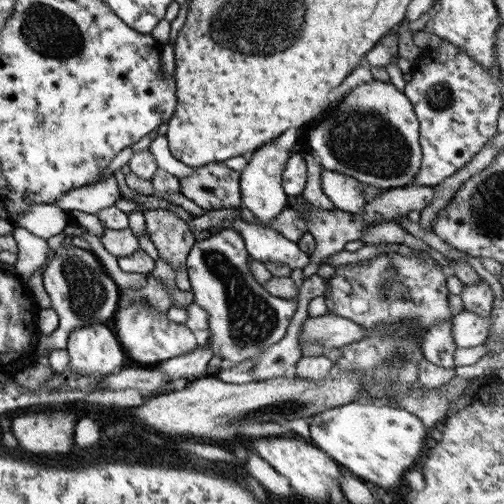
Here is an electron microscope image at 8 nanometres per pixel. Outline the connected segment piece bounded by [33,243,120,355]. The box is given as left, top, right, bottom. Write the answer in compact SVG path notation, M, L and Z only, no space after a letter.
M60 244L56 247L54 255L46 258L42 280L50 296L51 309L58 315L59 323L58 328L49 335L42 331L37 332L36 347L33 348L36 355L45 350L53 350L53 347L64 348L71 330L75 328L91 324L109 324L118 308L120 288L91 250L84 250L74 244L71 246Z

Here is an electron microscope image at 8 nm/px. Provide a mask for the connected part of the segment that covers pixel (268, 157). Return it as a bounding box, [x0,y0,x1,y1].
[240,140,290,226]

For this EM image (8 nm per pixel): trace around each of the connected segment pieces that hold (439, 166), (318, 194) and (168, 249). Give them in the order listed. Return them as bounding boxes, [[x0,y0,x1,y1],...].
[[403,39,503,187],[300,151,336,211],[143,209,196,272]]

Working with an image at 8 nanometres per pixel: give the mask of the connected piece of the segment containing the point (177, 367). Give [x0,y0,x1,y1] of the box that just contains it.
[157,343,214,382]

